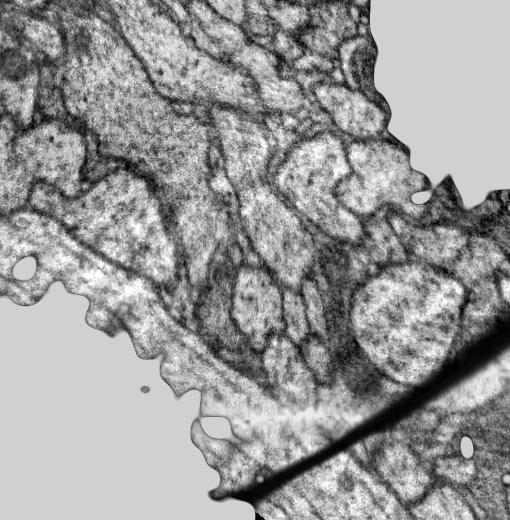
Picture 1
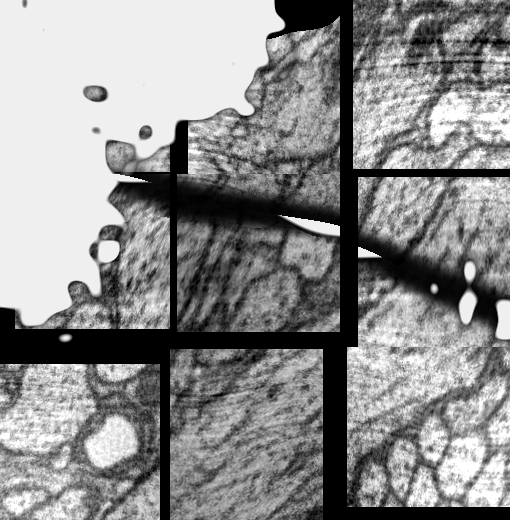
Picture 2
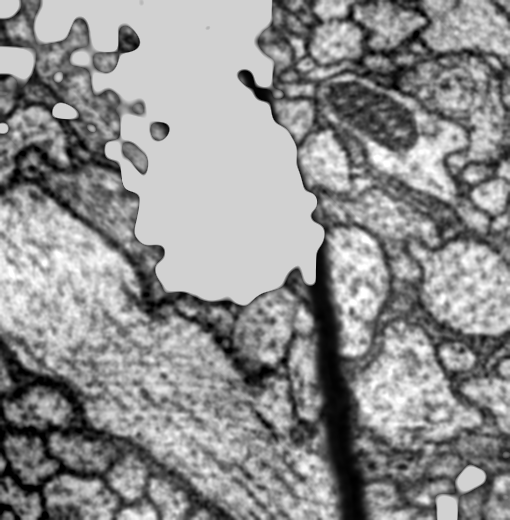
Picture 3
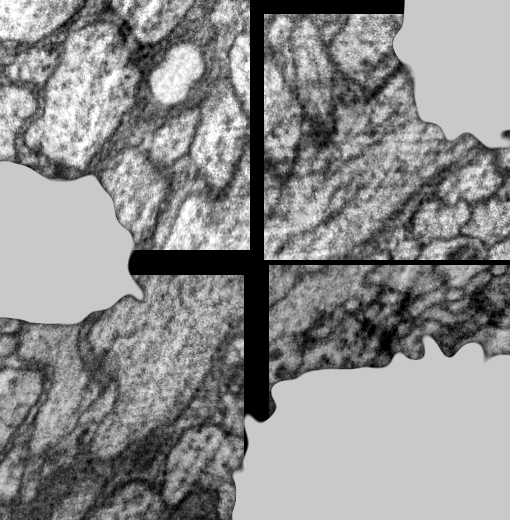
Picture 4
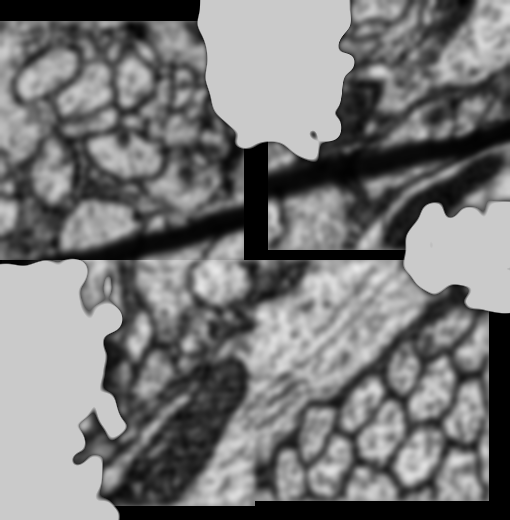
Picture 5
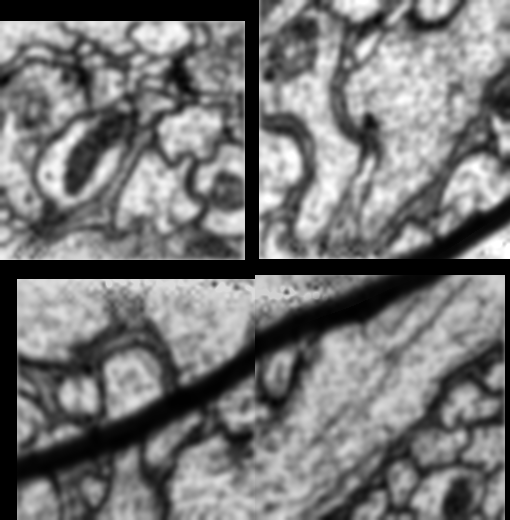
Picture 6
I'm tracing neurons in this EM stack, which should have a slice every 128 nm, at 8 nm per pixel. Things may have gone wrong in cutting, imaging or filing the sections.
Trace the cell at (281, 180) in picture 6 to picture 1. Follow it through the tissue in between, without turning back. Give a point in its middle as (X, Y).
(307, 183)

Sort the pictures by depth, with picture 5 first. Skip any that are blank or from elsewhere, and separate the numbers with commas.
5, 2, 1, 3, 6, 4

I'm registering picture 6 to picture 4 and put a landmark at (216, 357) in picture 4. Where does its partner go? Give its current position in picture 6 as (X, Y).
(487, 93)

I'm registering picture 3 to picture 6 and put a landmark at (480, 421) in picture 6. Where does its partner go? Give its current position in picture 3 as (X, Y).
(33, 442)

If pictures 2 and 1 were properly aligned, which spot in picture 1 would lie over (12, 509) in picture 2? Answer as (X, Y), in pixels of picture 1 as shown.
(478, 481)

